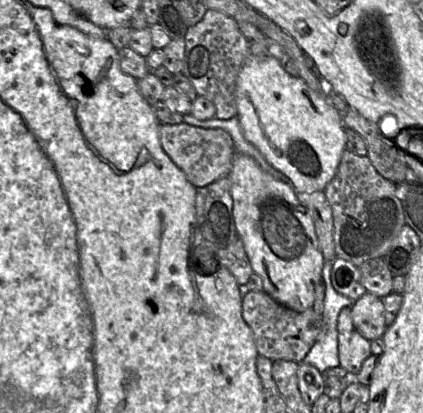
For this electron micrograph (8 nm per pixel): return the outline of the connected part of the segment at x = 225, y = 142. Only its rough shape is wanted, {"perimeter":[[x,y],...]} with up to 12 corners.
{"perimeter":[[161,124],[165,153],[195,188],[229,176],[224,130]]}

